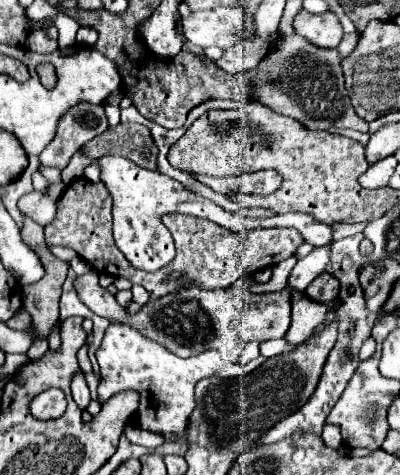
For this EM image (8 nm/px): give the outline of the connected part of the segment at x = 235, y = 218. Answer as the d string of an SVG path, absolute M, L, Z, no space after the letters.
M102 156L96 160L100 166L100 182L106 184L110 196L113 200L113 237L116 240L116 246L124 252L124 256L130 260L134 268L154 272L162 266L166 266L174 258L174 242L170 242L168 228L162 224L162 216L170 212L180 212L180 214L194 214L206 220L212 220L232 232L248 232L258 226L290 226L296 228L302 238L312 244L312 246L322 246L332 242L332 230L330 226L312 220L308 214L280 214L272 218L244 218L240 214L232 214L216 206L214 202L192 194L186 190L182 184L176 180L162 176L154 170L146 170L136 166L132 160L122 158L122 156Z

